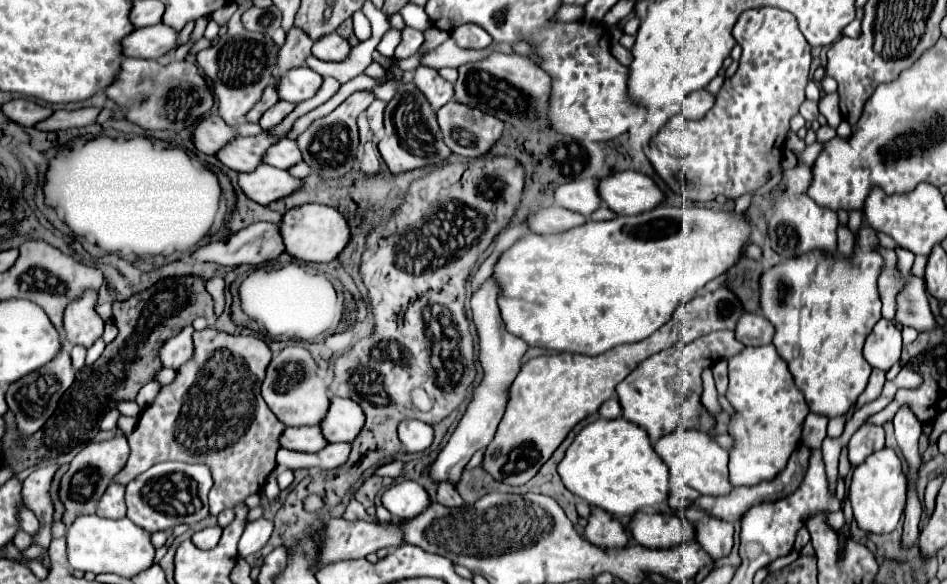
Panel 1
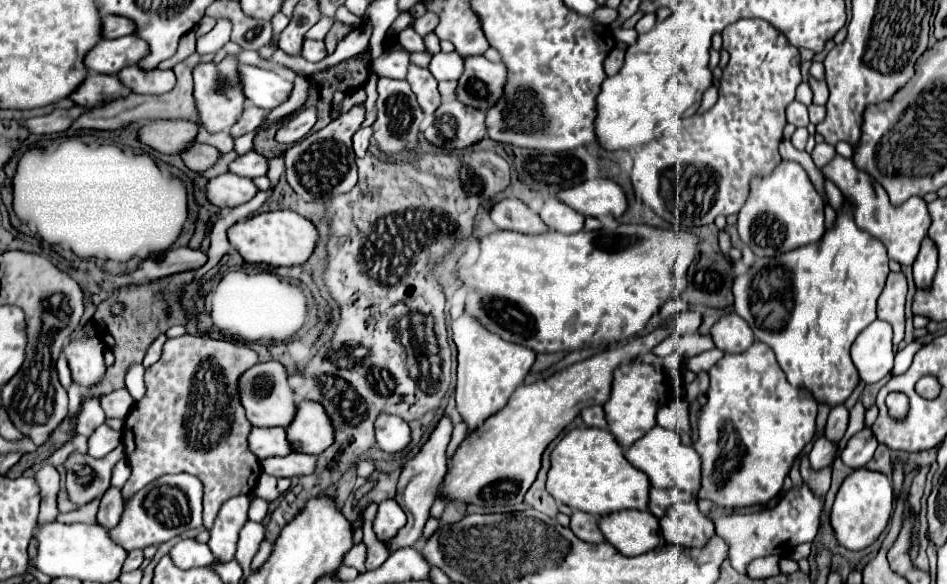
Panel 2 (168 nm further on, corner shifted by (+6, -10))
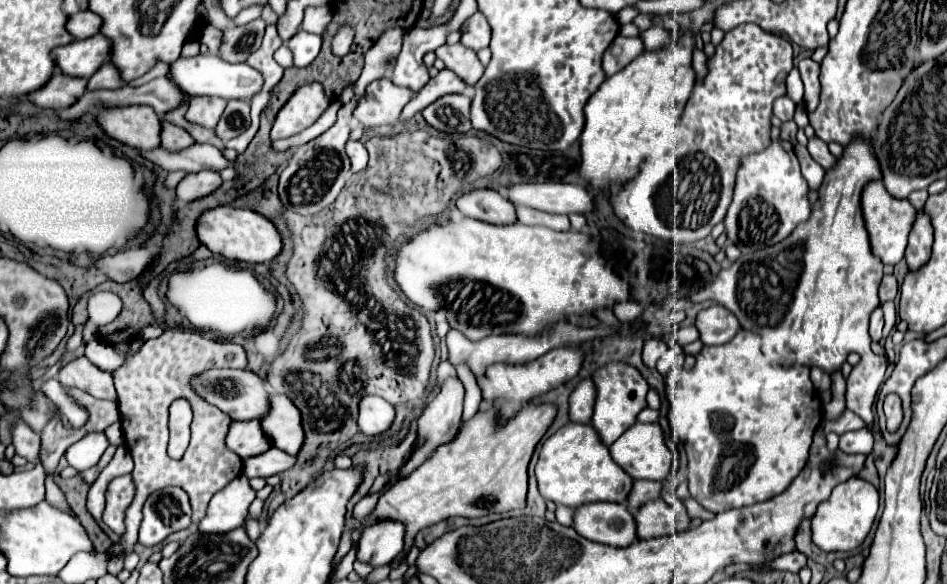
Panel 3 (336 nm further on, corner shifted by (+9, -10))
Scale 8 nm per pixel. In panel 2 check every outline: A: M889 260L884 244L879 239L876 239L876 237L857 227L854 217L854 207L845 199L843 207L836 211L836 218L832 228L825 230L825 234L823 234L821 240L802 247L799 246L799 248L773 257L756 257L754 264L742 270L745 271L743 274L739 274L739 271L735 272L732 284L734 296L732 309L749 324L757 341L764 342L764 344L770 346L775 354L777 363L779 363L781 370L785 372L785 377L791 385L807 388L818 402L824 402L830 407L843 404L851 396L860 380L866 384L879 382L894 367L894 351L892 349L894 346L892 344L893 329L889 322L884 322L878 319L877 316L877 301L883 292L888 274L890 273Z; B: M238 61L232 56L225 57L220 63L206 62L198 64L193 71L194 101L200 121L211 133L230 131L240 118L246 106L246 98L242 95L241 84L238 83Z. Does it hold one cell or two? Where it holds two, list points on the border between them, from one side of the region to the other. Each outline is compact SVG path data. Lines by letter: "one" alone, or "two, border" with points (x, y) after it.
A: two, border (877, 319), (869, 323), (856, 336), (849, 350), (850, 360), (860, 379)
B: one

